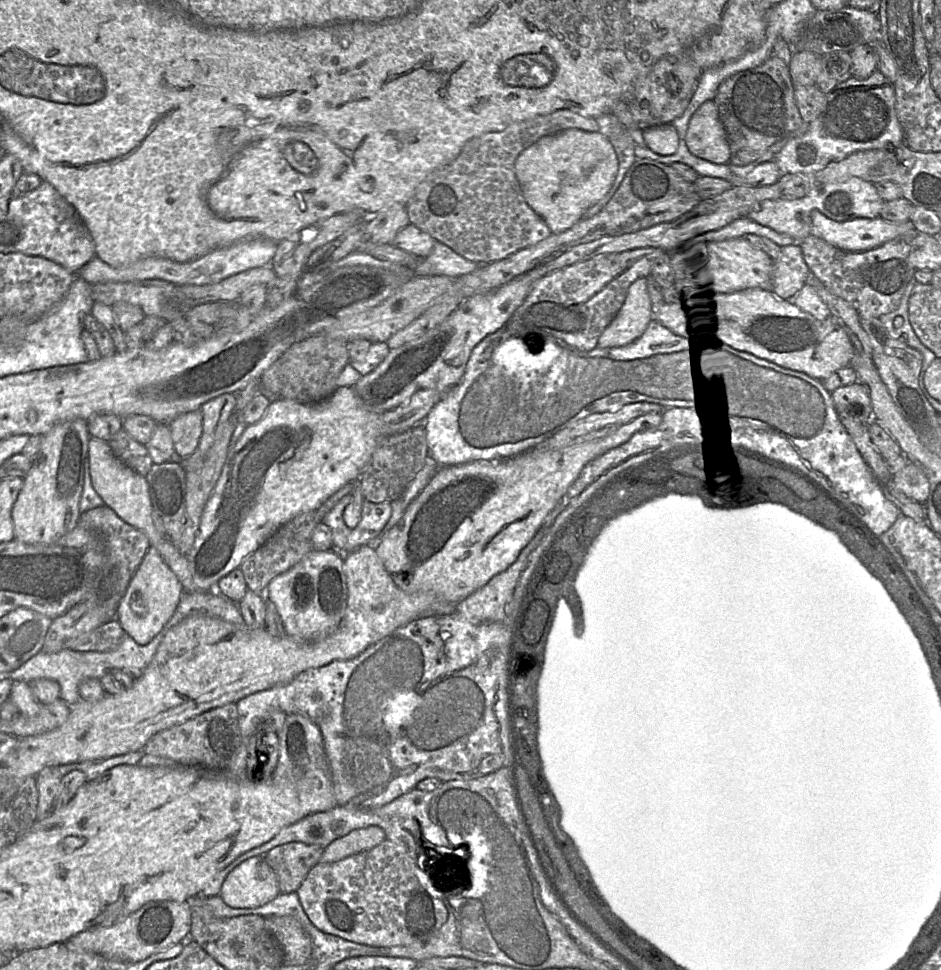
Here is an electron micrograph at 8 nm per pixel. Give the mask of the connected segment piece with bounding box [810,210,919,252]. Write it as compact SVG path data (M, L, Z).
M818 210L811 212L811 236L845 251L867 251L900 236L913 235L915 232L919 231L910 220L891 222L877 217L839 222L827 218Z

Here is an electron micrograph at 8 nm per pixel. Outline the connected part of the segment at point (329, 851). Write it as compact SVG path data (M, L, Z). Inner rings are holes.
M379 826L355 829L326 846L319 862L333 863L340 861L349 856L369 850L385 839L385 832Z

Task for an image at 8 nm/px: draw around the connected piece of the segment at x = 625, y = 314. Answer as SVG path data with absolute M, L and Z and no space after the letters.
M637 279L629 287L620 310L600 335L597 347L620 347L638 339L653 320L653 308L647 279Z

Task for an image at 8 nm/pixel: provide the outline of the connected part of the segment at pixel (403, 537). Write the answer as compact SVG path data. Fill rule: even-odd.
M647 413L635 418L617 430L614 430L602 437L578 443L563 449L545 449L540 447L533 447L520 454L503 459L476 459L462 464L439 467L434 458L428 455L426 457L423 468L417 473L412 482L403 490L402 494L397 499L390 502L392 507L392 514L388 520L388 523L384 527L385 529L390 530L381 540L381 544L377 547L377 555L381 559L386 570L393 577L396 585L401 590L407 593L429 591L444 601L458 604L474 591L484 586L493 576L509 567L517 559L521 550L533 538L546 516L561 500L563 495L566 493L571 484L578 478L582 469L588 462L607 452L608 450L625 443L631 438L632 435L637 432L657 429L661 422L661 413Z

